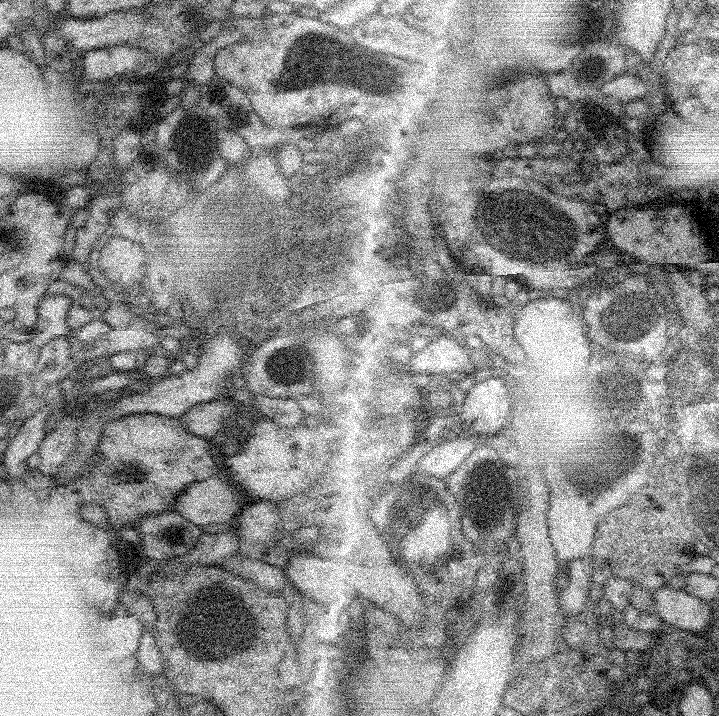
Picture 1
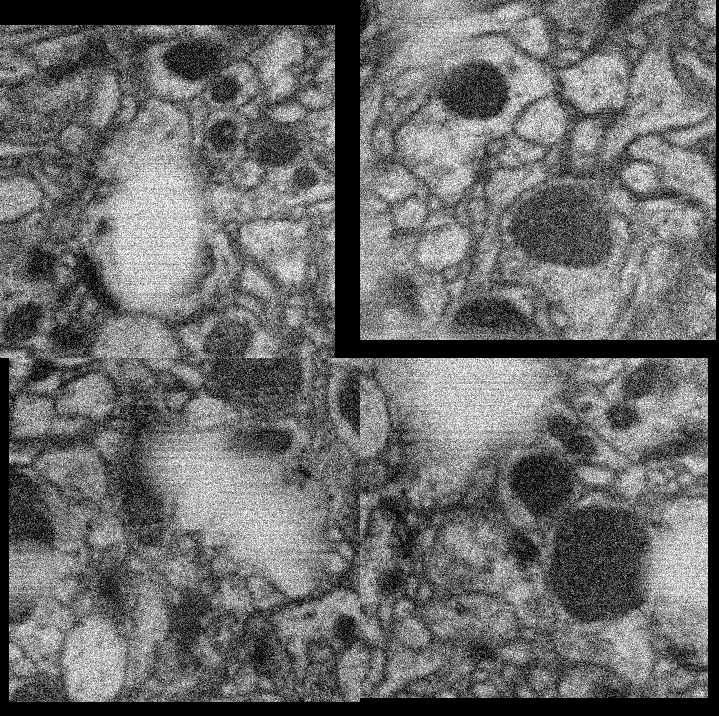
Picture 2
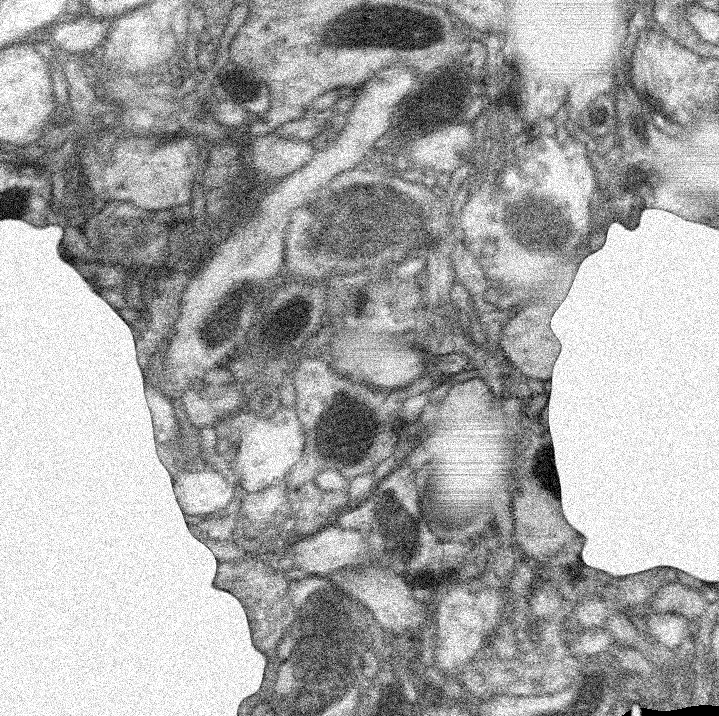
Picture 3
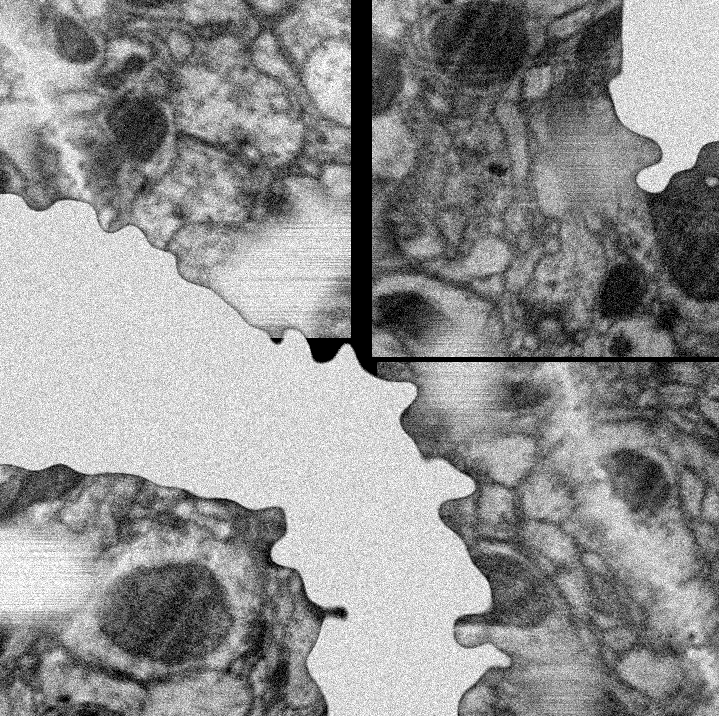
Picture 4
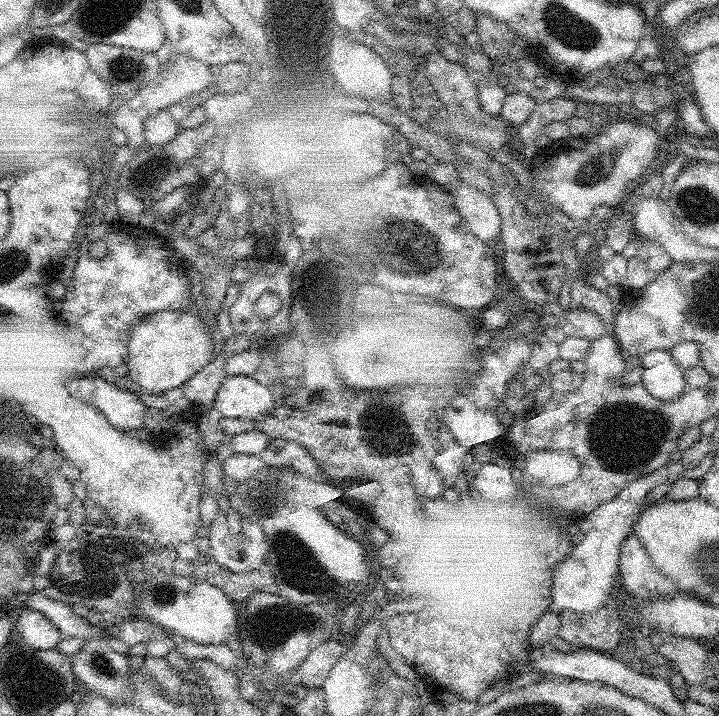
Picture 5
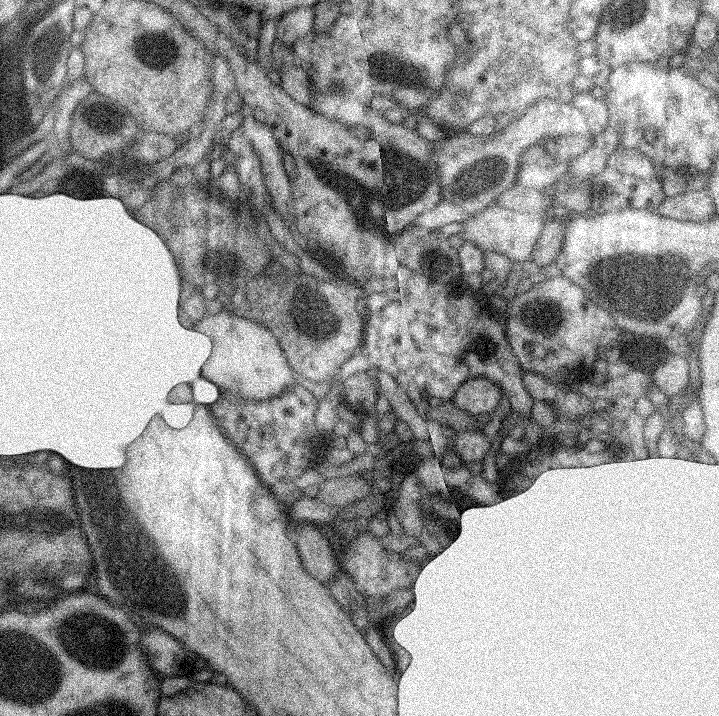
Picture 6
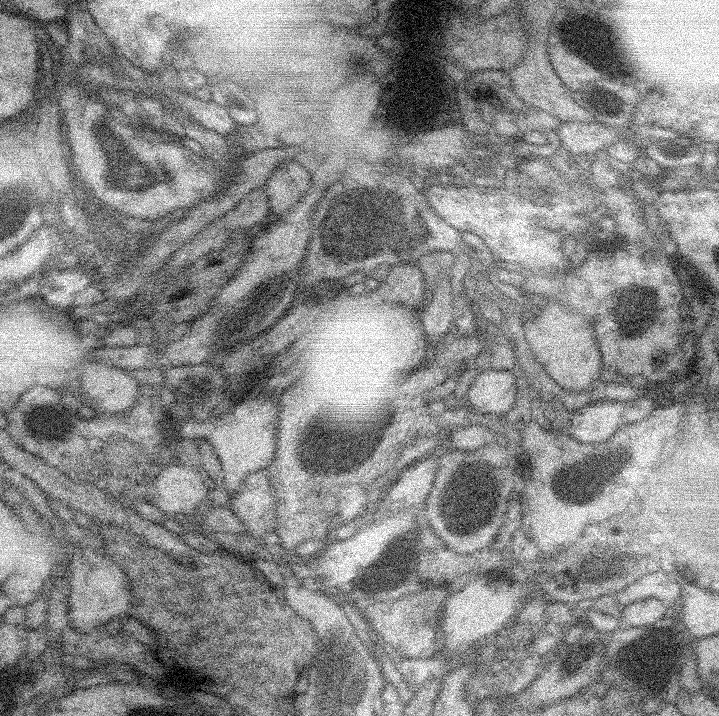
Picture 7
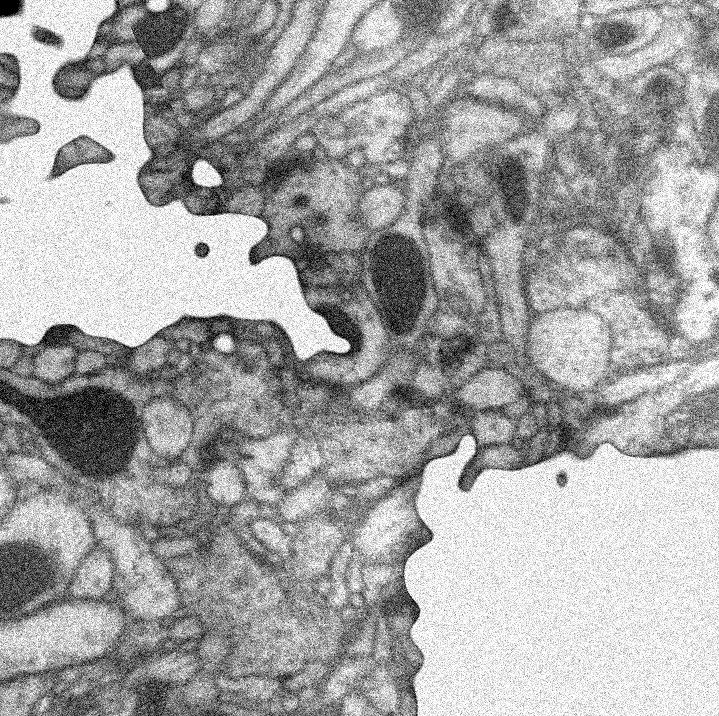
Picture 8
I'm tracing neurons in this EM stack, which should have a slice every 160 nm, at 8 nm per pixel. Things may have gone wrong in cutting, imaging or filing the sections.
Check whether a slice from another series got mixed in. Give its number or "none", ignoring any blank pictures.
6

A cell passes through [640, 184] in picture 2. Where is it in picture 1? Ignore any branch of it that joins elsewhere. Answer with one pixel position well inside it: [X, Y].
[317, 579]

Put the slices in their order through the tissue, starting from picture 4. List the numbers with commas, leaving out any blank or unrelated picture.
4, 2, 1, 3, 7, 5, 8

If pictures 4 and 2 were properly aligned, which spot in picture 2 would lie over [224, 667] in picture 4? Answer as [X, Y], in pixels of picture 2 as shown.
[117, 299]

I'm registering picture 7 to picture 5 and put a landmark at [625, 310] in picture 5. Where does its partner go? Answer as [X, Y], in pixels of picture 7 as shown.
[83, 323]

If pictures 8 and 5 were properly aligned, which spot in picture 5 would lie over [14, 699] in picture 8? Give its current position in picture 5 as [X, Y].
[709, 668]

